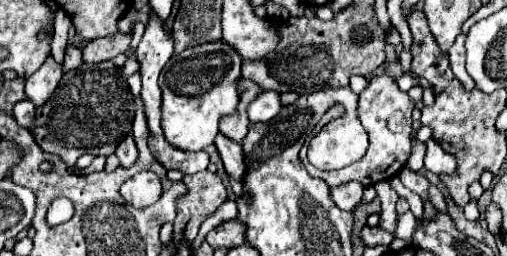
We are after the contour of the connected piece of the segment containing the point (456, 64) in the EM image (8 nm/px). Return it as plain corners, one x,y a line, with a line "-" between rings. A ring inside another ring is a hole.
460,34
460,36
456,38
456,42
452,44
452,48
448,50
448,58
450,58
450,68
452,68
454,76
456,76
456,78
470,90
470,88
474,86
474,82
472,82
472,78
466,74
466,68
464,68
464,62
466,62
464,40
466,40
464,34

